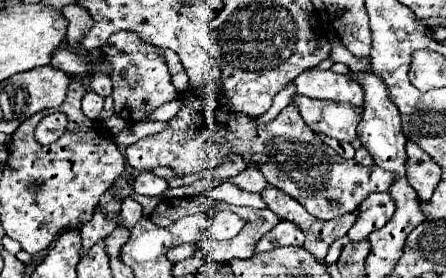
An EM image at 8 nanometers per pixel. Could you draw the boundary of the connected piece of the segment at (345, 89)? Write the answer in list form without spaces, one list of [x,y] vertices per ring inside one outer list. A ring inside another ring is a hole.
[[[311,68],[295,78],[297,94],[317,100],[337,100],[355,106],[363,104],[363,88],[347,74],[335,74],[333,70]]]

